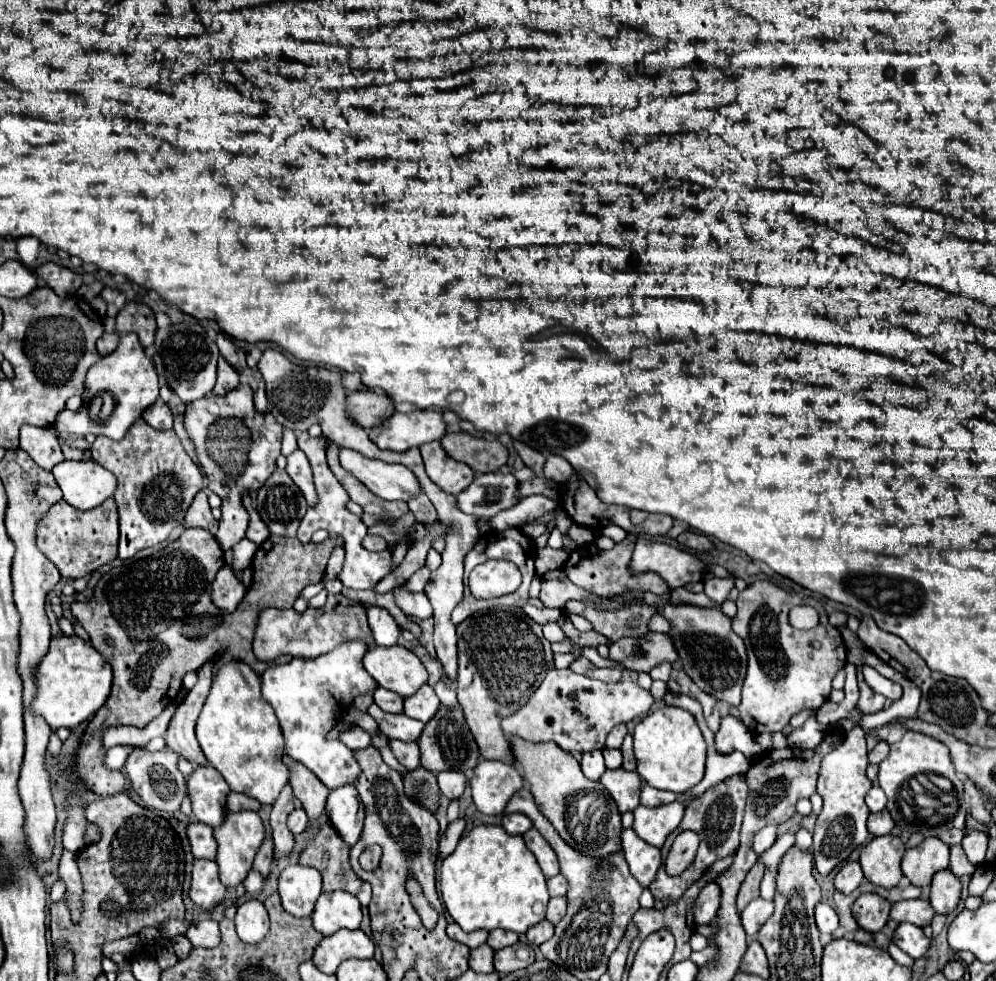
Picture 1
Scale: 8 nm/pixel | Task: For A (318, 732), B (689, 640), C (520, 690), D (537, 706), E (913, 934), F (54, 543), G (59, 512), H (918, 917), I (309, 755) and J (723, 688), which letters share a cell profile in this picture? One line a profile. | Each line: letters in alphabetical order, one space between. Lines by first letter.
A I
B J
C
D
E
F G
H

